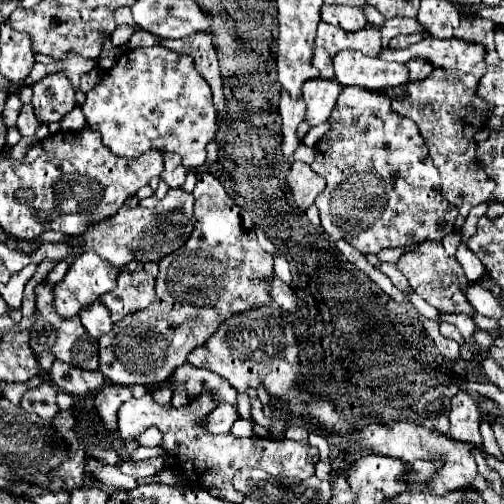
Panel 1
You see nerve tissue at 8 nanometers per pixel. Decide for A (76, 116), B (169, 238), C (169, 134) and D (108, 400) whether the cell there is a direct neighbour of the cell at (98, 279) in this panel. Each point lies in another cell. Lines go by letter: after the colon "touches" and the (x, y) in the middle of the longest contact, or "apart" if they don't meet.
A: apart
B: touches (102, 259)
C: apart
D: apart

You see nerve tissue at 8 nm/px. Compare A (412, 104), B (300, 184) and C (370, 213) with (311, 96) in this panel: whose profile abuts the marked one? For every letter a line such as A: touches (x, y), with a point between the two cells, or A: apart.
A: apart
B: apart
C: touches (336, 104)

